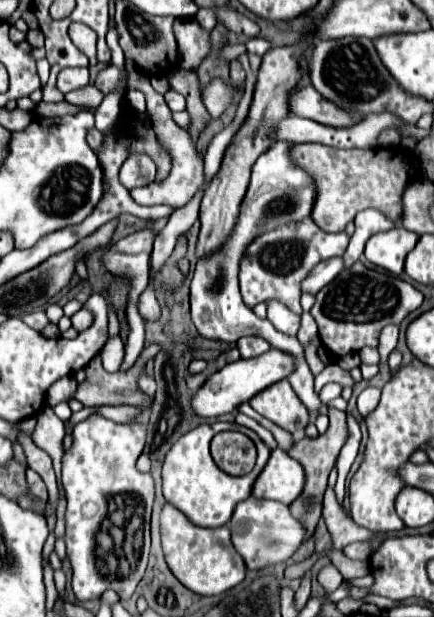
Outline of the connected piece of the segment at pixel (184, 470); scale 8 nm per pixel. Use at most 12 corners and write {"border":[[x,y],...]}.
{"border":[[231,422],[187,432],[163,462],[163,496],[193,524],[225,526],[271,456],[263,440],[247,476],[209,454]]}

